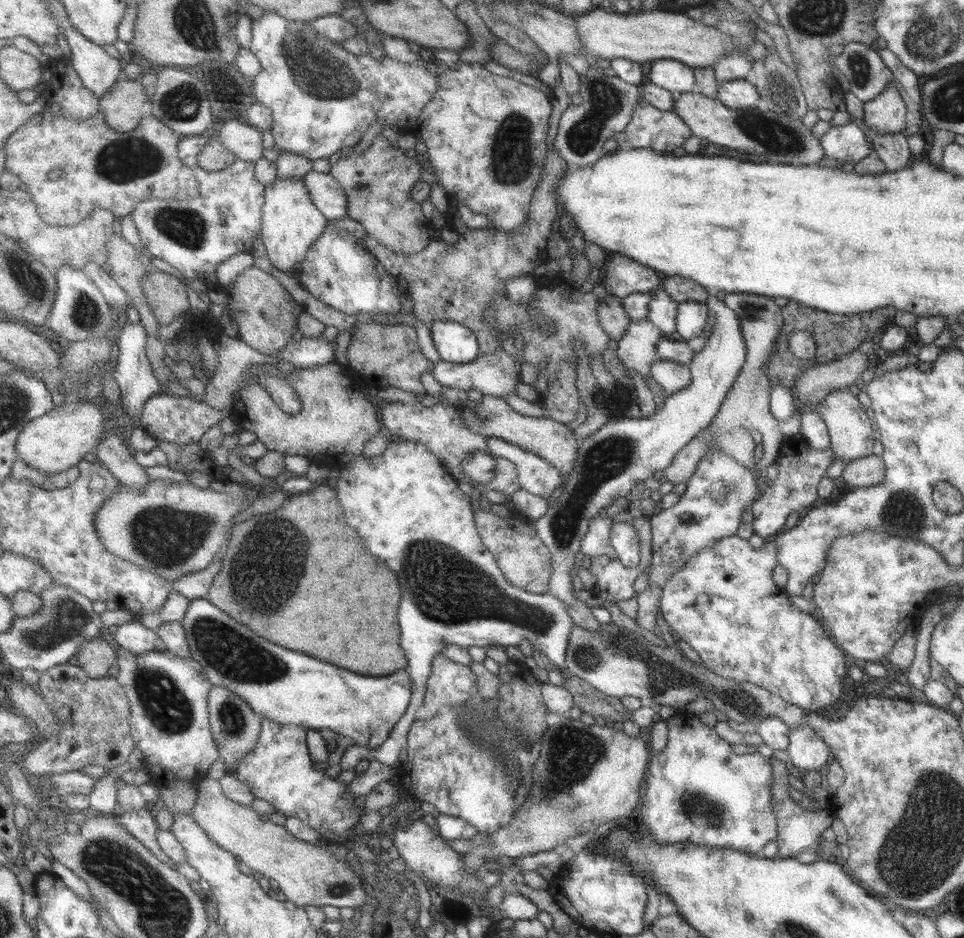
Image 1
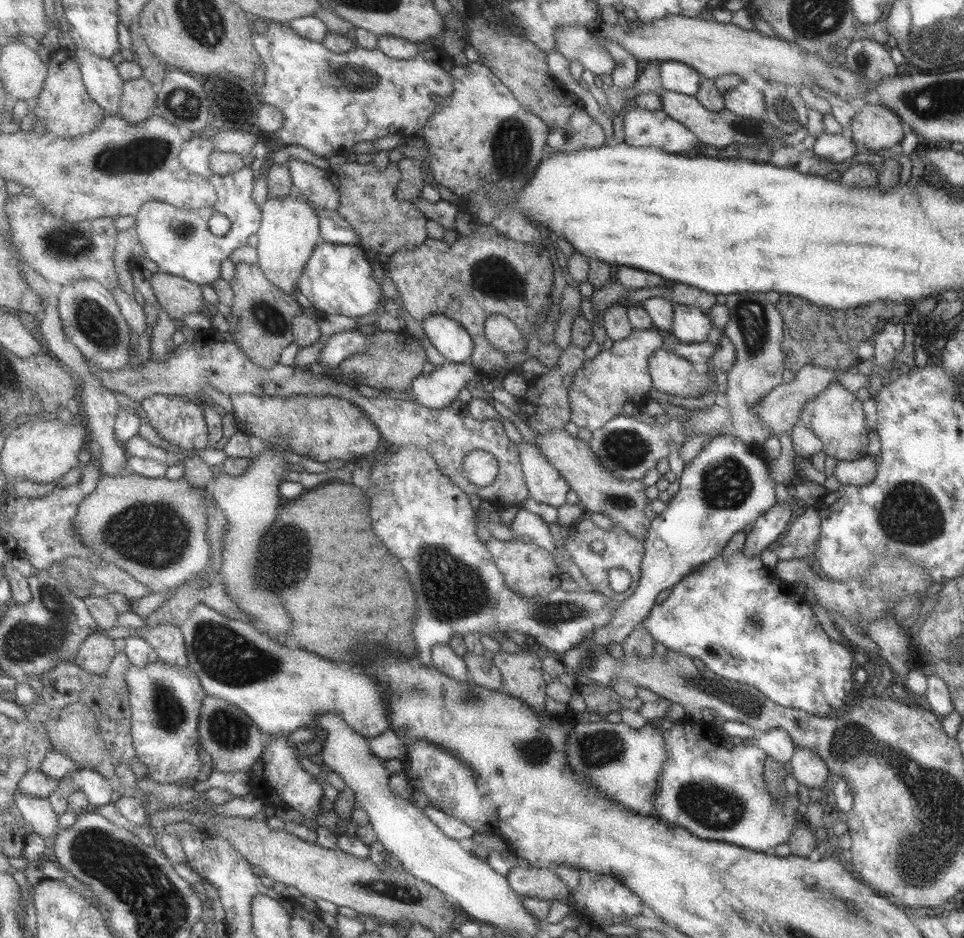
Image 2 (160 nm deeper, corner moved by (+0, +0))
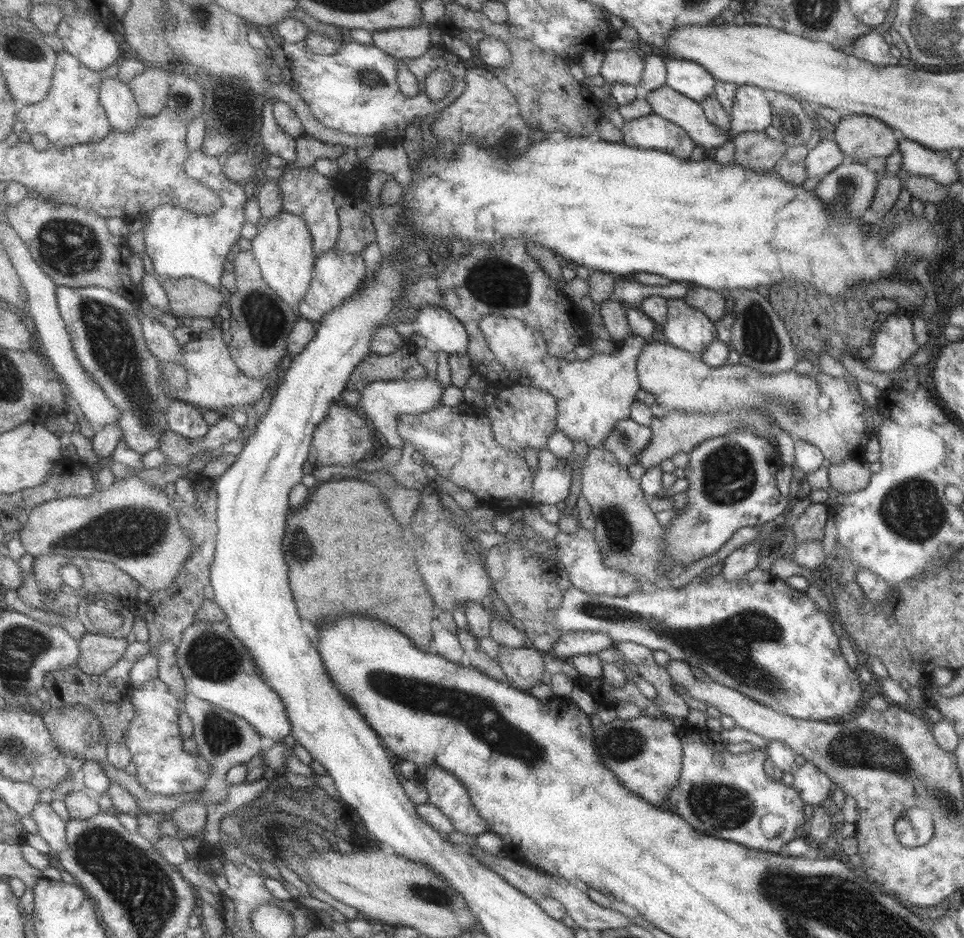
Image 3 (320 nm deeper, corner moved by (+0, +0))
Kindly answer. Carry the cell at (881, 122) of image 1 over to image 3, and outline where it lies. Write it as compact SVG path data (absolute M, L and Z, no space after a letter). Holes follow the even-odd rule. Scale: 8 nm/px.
M841 115L829 137L842 155L855 157L855 162L860 164L871 158L890 156L897 148L892 129L870 116Z

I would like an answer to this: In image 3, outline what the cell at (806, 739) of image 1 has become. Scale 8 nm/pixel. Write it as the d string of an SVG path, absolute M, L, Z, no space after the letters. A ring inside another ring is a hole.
M808 760L805 761L803 766L794 768L791 774L794 779L792 787L805 804L812 806L822 804L825 798L829 796L829 792L831 792L829 778Z

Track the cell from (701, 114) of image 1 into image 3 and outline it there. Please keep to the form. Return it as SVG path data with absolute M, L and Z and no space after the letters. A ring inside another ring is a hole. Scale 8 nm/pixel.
M662 84L659 88L654 88L650 91L640 91L640 94L641 97L645 98L650 104L653 113L676 124L679 128L682 128L696 146L703 149L717 149L722 146L725 141L731 140L728 136L728 130L717 128L716 126L713 126L713 123L706 119L702 106L698 102L675 92L675 90L669 88L666 84Z

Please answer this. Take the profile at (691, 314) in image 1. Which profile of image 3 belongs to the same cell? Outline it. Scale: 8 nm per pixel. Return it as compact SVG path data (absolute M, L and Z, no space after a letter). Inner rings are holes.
M667 299L667 318L661 325L665 343L698 356L716 338L714 322L682 299Z

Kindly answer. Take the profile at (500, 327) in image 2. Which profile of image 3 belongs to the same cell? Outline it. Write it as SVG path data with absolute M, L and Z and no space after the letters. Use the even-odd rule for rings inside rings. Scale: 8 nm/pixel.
M487 315L482 318L480 325L488 339L489 348L496 354L497 360L509 370L520 372L518 384L546 390L557 398L557 431L565 433L571 441L584 442L589 447L599 448L612 433L616 422L633 418L633 406L637 406L637 394L641 394L640 375L636 371L636 362L643 346L650 340L637 334L631 334L618 343L616 351L611 354L594 352L587 360L562 359L554 357L550 353L547 339L540 330L533 328L520 318Z

